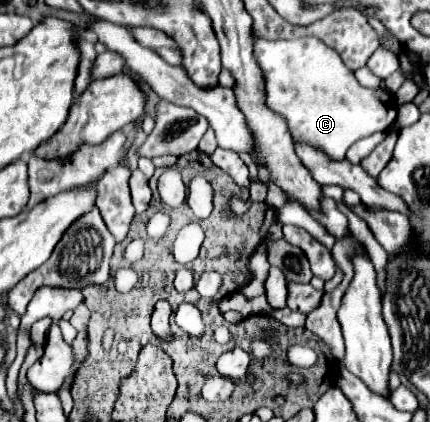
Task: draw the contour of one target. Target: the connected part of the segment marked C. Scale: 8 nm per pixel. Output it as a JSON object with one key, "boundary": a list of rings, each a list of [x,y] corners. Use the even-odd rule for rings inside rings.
{"boundary":[[[295,38],[295,40],[255,40],[253,56],[261,68],[267,92],[267,106],[273,112],[279,112],[287,120],[287,128],[295,144],[311,144],[319,148],[329,160],[343,160],[345,152],[361,138],[367,138],[375,132],[387,130],[395,116],[395,100],[385,90],[365,88],[357,82],[355,74],[343,64],[333,48],[319,42],[317,38]]]}

